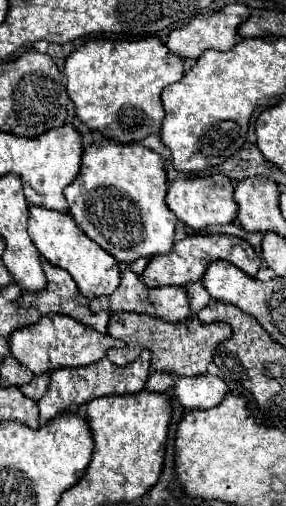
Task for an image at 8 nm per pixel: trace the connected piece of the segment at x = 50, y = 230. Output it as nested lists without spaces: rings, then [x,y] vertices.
[[[29,206],[29,236],[45,260],[65,268],[73,276],[83,296],[97,298],[117,290],[121,276],[117,260],[103,248],[99,248],[97,242],[87,238],[85,232],[75,224],[75,220],[69,214],[49,210],[43,206]]]

